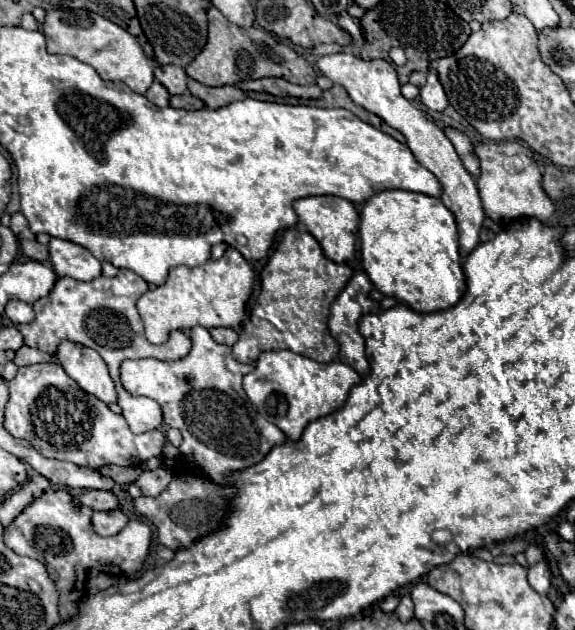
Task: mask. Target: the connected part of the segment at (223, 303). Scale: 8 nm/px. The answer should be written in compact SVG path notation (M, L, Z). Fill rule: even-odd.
M226 249L220 259L208 259L200 267L172 267L166 283L146 291L138 301L136 309L142 317L146 339L160 345L168 339L170 331L192 329L196 325L204 329L230 327L238 329L246 317L246 303L254 285L254 271L246 259L234 249Z

